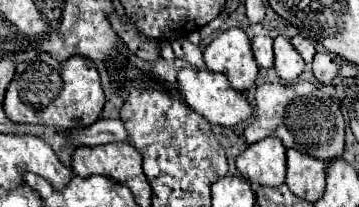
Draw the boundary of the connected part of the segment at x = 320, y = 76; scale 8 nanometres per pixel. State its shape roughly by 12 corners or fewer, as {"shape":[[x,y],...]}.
{"shape":[[317,52],[313,74],[321,84],[339,78],[339,60],[331,52]]}

